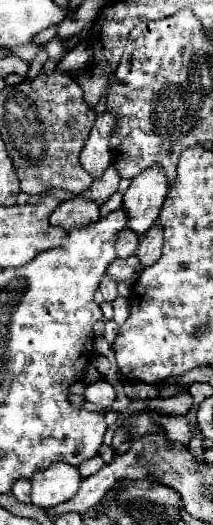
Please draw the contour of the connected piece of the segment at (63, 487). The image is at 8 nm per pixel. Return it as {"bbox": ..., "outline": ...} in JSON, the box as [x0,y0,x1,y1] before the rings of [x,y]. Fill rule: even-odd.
{"bbox":[32,463,80,509],"outline":[[[56,463],[32,477],[32,503],[50,509],[70,501],[80,489],[80,473],[68,463]]]}

